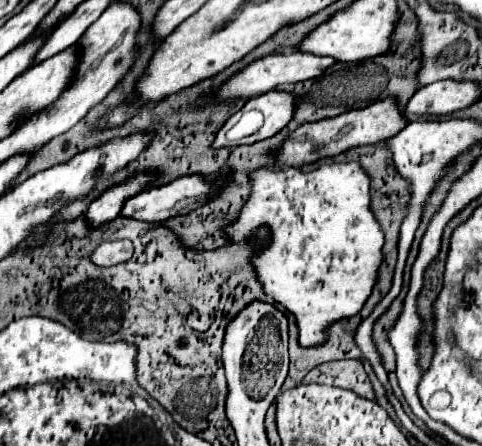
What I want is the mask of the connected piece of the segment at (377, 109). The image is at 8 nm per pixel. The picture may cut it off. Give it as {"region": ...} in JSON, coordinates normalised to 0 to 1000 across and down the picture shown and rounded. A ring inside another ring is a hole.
{"region":[[[790,224],[749,247],[724,247],[716,256],[703,256],[695,265],[674,265],[658,274],[637,274],[616,283],[600,309],[583,323],[579,341],[571,341],[571,363],[579,372],[608,372],[624,377],[633,368],[699,350],[724,332],[757,327],[757,323],[782,323],[803,314],[803,305],[815,305],[815,296],[828,296],[828,287],[840,287],[844,274],[836,269],[832,251],[824,247],[820,224]]]}

